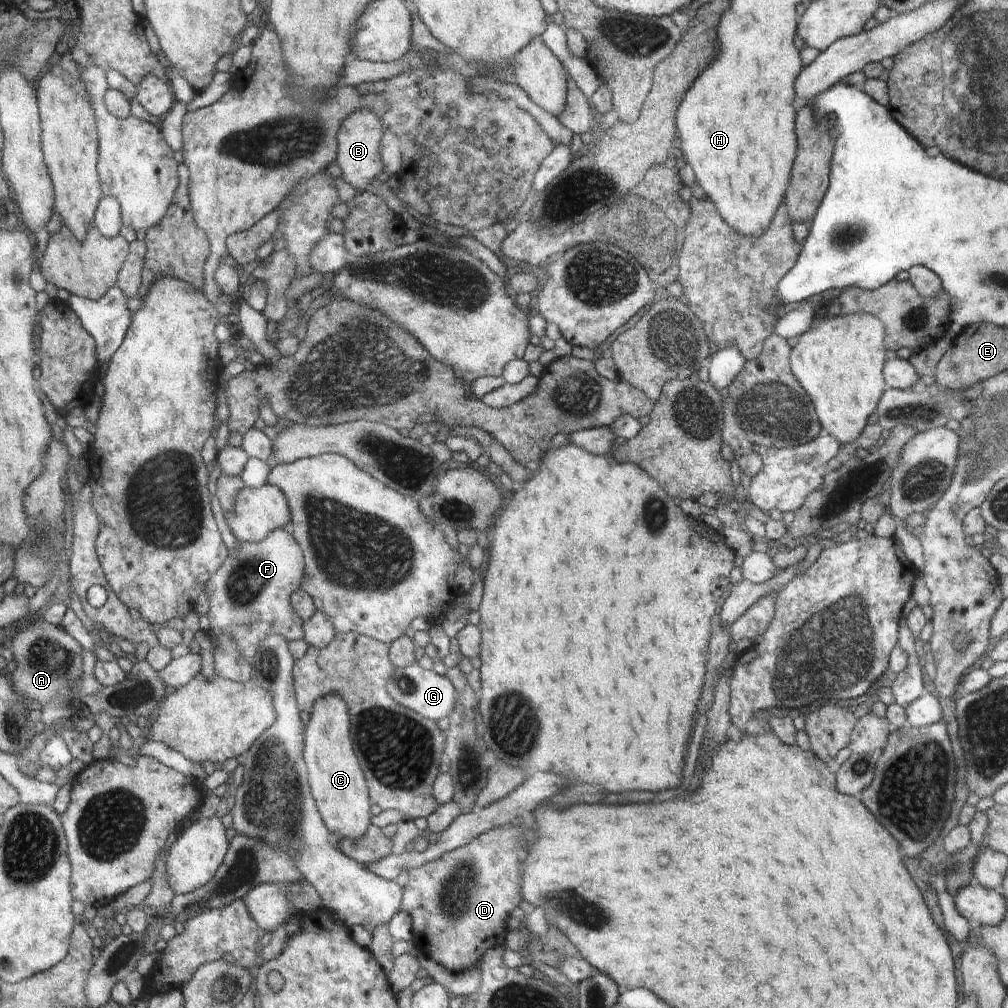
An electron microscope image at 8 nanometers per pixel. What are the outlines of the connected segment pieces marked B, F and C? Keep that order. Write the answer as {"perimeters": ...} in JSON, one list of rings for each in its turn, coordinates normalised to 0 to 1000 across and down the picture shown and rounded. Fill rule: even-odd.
{"perimeters":[[[[355,109],[340,121],[335,135],[335,165],[339,177],[354,189],[361,190],[361,187],[373,177],[379,169],[380,157],[378,156],[380,123],[375,114],[367,109]]],[[[285,524],[276,525],[256,540],[242,538],[218,562],[218,569],[206,577],[208,615],[206,632],[224,629],[232,633],[236,645],[250,656],[253,646],[266,629],[278,629],[284,635],[302,633],[301,615],[289,601],[289,592],[298,584],[304,568],[301,546]]],[[[325,688],[313,696],[309,712],[304,718],[304,751],[305,769],[308,770],[309,785],[316,808],[327,822],[328,827],[343,833],[359,833],[367,817],[367,792],[361,766],[351,750],[347,736],[347,710],[345,700],[335,688]]]]}

